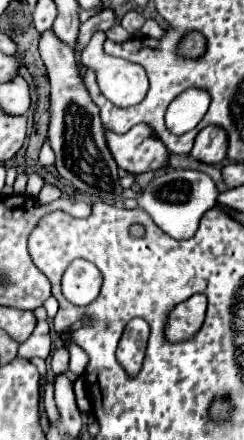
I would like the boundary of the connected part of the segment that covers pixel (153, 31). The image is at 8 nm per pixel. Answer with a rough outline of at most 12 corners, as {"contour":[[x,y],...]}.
{"contour":[[148,19],[137,37],[159,39],[165,31],[153,19]]}

